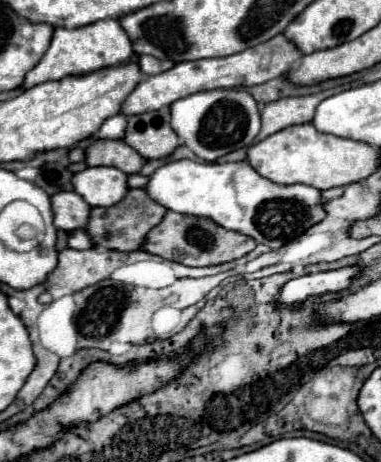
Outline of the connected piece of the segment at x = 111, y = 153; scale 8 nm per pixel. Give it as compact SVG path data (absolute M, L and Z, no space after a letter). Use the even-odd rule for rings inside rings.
M98 139L86 149L86 163L92 167L116 167L122 169L126 175L134 175L140 173L144 159L134 149L130 149L122 139Z

